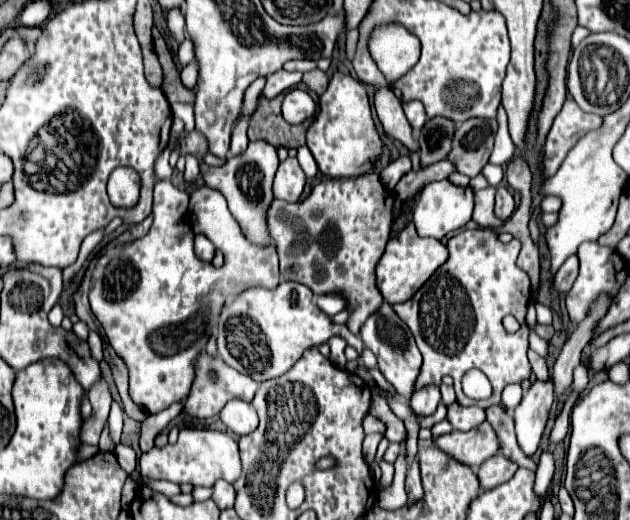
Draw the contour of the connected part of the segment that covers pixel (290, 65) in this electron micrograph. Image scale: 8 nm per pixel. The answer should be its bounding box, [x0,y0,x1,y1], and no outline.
[284,59,316,73]

